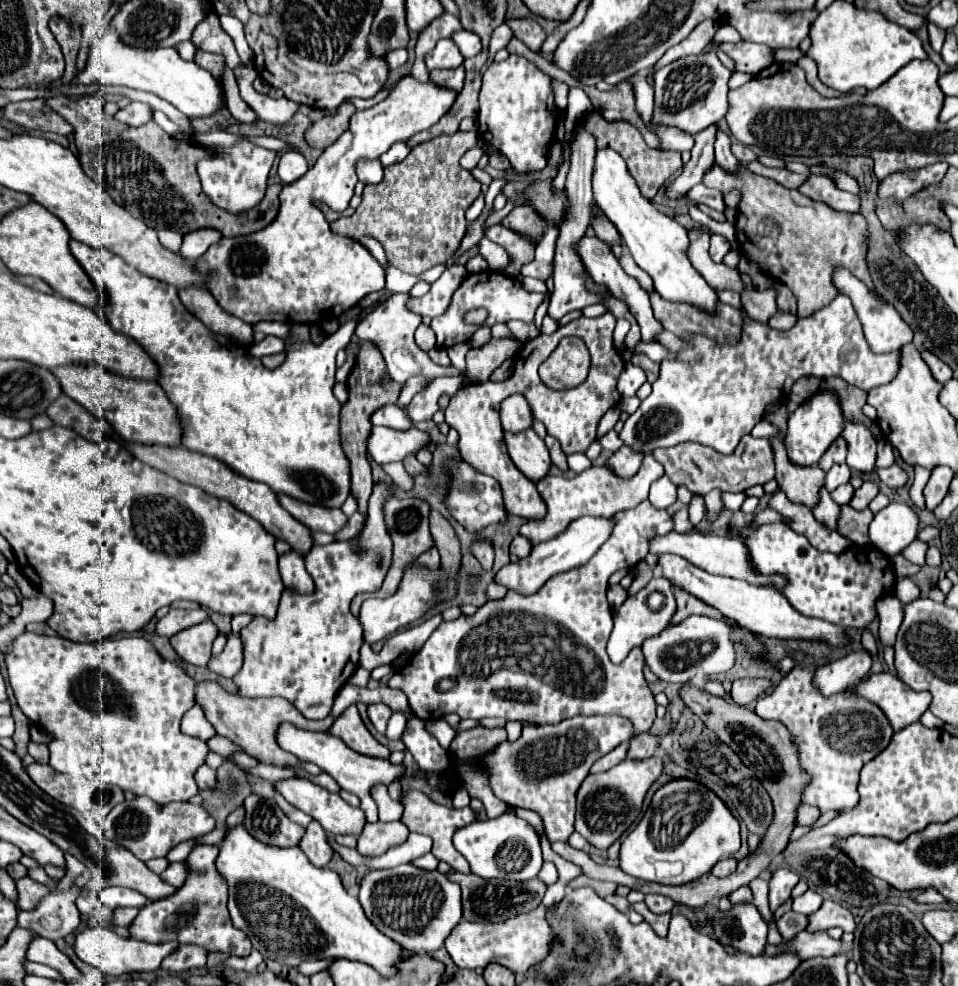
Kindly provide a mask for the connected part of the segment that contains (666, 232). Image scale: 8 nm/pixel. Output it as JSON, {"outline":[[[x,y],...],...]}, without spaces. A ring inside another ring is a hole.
{"outline":[[[599,149],[595,155],[595,167],[593,167],[593,195],[597,207],[603,211],[603,215],[617,227],[621,241],[631,251],[635,263],[649,273],[653,279],[655,291],[667,299],[667,301],[679,301],[679,303],[691,303],[699,309],[713,311],[717,303],[717,293],[707,285],[707,281],[693,269],[691,261],[685,255],[685,249],[689,245],[687,231],[681,227],[675,219],[663,215],[657,211],[651,201],[647,201],[633,177],[627,171],[627,165],[613,149]]]}

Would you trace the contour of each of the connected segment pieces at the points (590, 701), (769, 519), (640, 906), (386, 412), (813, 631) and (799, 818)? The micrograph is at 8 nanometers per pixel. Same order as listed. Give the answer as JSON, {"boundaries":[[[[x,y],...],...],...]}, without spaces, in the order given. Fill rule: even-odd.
{"boundaries":[[[[641,501],[641,505],[629,509],[629,511],[621,511],[617,513],[615,517],[615,527],[613,527],[613,533],[611,537],[599,547],[599,551],[581,567],[577,569],[569,569],[565,573],[557,573],[557,577],[551,577],[535,595],[521,595],[521,593],[513,593],[513,591],[507,591],[507,595],[503,599],[495,599],[495,601],[487,601],[483,607],[477,609],[475,615],[461,615],[459,619],[455,621],[443,621],[435,631],[433,635],[425,641],[425,645],[411,655],[407,667],[401,667],[399,671],[393,673],[393,677],[389,679],[389,687],[395,687],[395,689],[401,689],[407,699],[409,699],[409,709],[415,717],[423,719],[423,721],[437,721],[437,719],[443,719],[445,715],[449,713],[457,713],[461,719],[483,719],[483,717],[501,717],[501,719],[519,719],[519,721],[529,721],[529,723],[535,723],[535,725],[545,725],[545,723],[557,723],[557,721],[563,721],[563,719],[569,719],[569,717],[577,717],[577,715],[619,715],[619,717],[625,717],[633,723],[633,737],[637,737],[639,733],[647,733],[655,721],[655,701],[653,701],[653,695],[647,687],[647,681],[643,677],[643,653],[641,649],[633,649],[633,653],[629,653],[629,657],[621,663],[621,665],[615,665],[611,663],[611,659],[607,657],[607,651],[605,651],[605,645],[607,645],[607,633],[611,633],[613,629],[613,609],[611,605],[607,603],[607,579],[617,571],[617,569],[631,569],[635,567],[647,553],[649,553],[649,541],[653,537],[659,537],[659,535],[665,535],[665,533],[671,533],[673,531],[673,517],[665,511],[665,509],[657,509],[653,507],[649,501]],[[463,637],[465,637],[465,669],[463,669]]],[[[765,509],[765,511],[761,511],[761,513],[755,515],[751,527],[763,525],[763,523],[781,523],[781,515],[777,515],[773,509]]],[[[637,903],[637,905],[635,905],[635,911],[643,915],[643,919],[653,927],[653,931],[655,931],[659,937],[665,937],[667,927],[669,927],[669,921],[671,921],[671,913],[665,913],[665,915],[651,913],[645,903]]],[[[383,405],[381,409],[377,409],[371,415],[371,423],[373,425],[383,425],[383,427],[391,427],[391,429],[409,429],[413,423],[407,417],[407,413],[403,409],[399,409],[397,405]]],[[[669,553],[657,555],[657,567],[661,569],[661,575],[671,581],[673,587],[689,591],[693,597],[699,597],[707,605],[721,611],[725,617],[735,619],[747,631],[757,631],[757,633],[761,633],[765,637],[773,637],[773,639],[825,641],[833,647],[847,645],[847,639],[845,639],[841,627],[837,627],[829,621],[821,621],[821,619],[813,619],[813,617],[805,617],[805,615],[797,613],[789,605],[789,601],[781,593],[777,593],[775,589],[757,587],[757,585],[751,585],[747,581],[737,581],[733,577],[705,573],[705,569],[699,569],[693,563],[685,561],[683,557],[669,555]]],[[[799,805],[797,815],[795,815],[795,825],[813,825],[819,817],[819,811],[809,805]]]]}

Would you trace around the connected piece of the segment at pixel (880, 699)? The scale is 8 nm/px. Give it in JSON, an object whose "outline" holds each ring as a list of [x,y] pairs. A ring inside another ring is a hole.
{"outline":[[[877,673],[863,679],[857,685],[857,695],[879,705],[895,731],[919,721],[931,701],[929,693],[909,689],[909,685],[891,673]]]}

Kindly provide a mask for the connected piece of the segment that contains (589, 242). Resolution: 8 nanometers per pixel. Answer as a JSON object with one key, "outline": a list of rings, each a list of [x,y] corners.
{"outline":[[[583,237],[581,243],[579,243],[579,253],[581,253],[583,265],[585,265],[585,269],[589,271],[589,275],[593,277],[593,281],[599,281],[599,285],[605,285],[605,287],[611,291],[613,297],[617,297],[619,301],[627,303],[631,315],[637,319],[637,323],[639,323],[639,327],[641,327],[643,341],[655,341],[655,335],[657,335],[663,327],[661,327],[661,323],[657,323],[655,317],[653,317],[653,309],[651,309],[651,305],[649,305],[649,295],[641,289],[641,285],[639,285],[633,277],[629,277],[629,275],[621,269],[617,257],[615,257],[613,251],[611,251],[611,245],[607,245],[605,241],[601,241],[601,239],[597,239],[597,237]]]}

